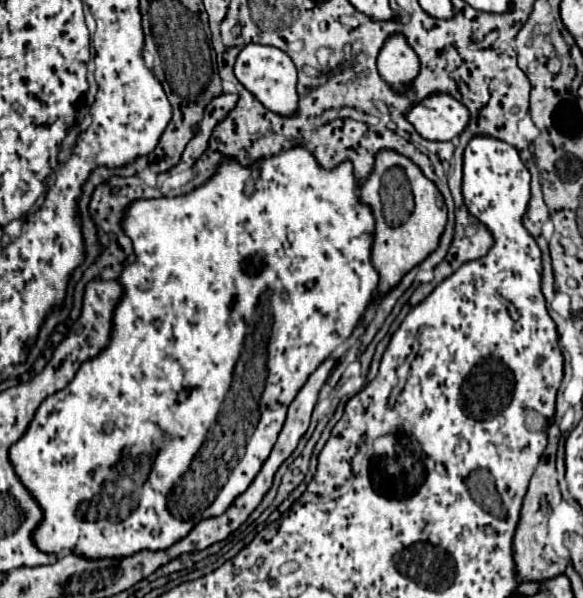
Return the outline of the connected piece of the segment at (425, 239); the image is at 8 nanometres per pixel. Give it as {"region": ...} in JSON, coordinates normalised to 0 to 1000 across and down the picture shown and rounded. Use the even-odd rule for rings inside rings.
{"region":[[[657,251],[657,258],[650,258],[636,298],[616,314],[616,331],[636,348],[643,361],[636,431],[643,452],[654,462],[643,498],[654,498],[657,492],[671,488],[702,452],[722,441],[753,411],[753,398],[767,375],[767,348],[750,311],[732,301],[702,264],[678,258],[674,251]],[[671,331],[678,344],[671,344]]]}

